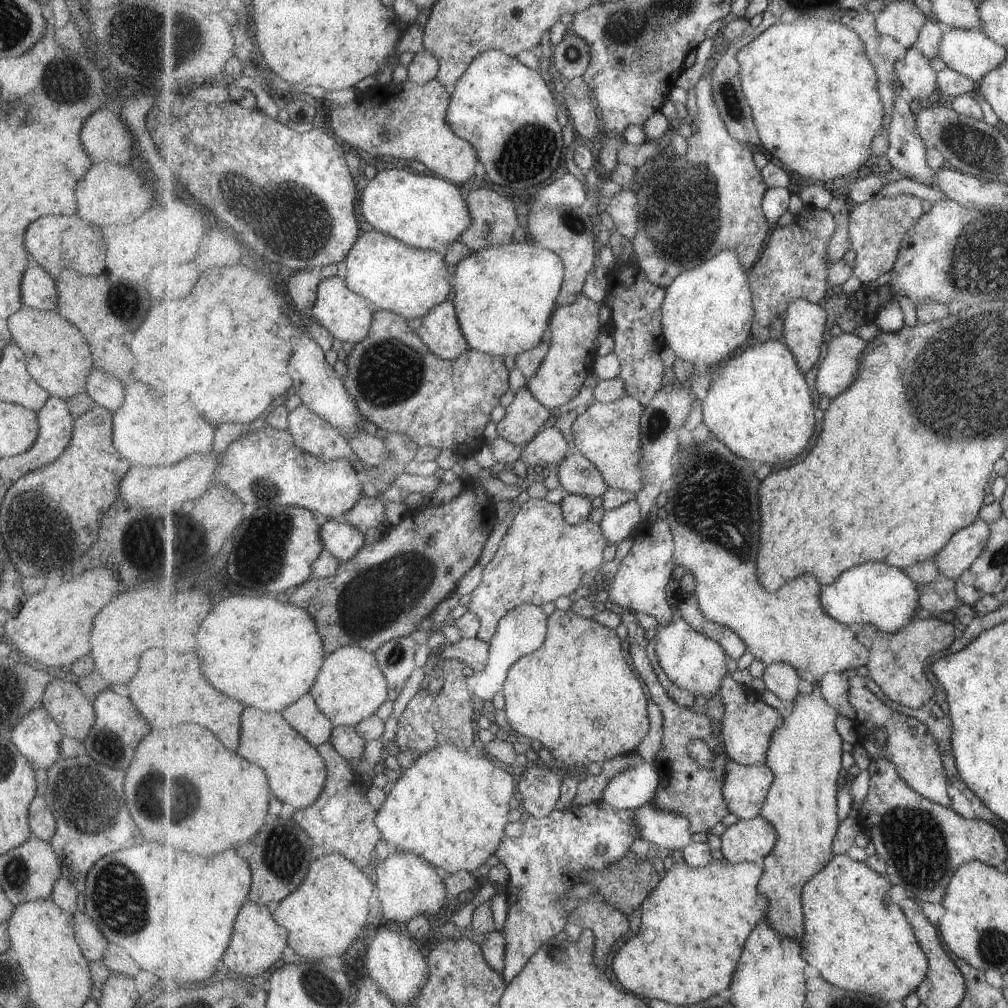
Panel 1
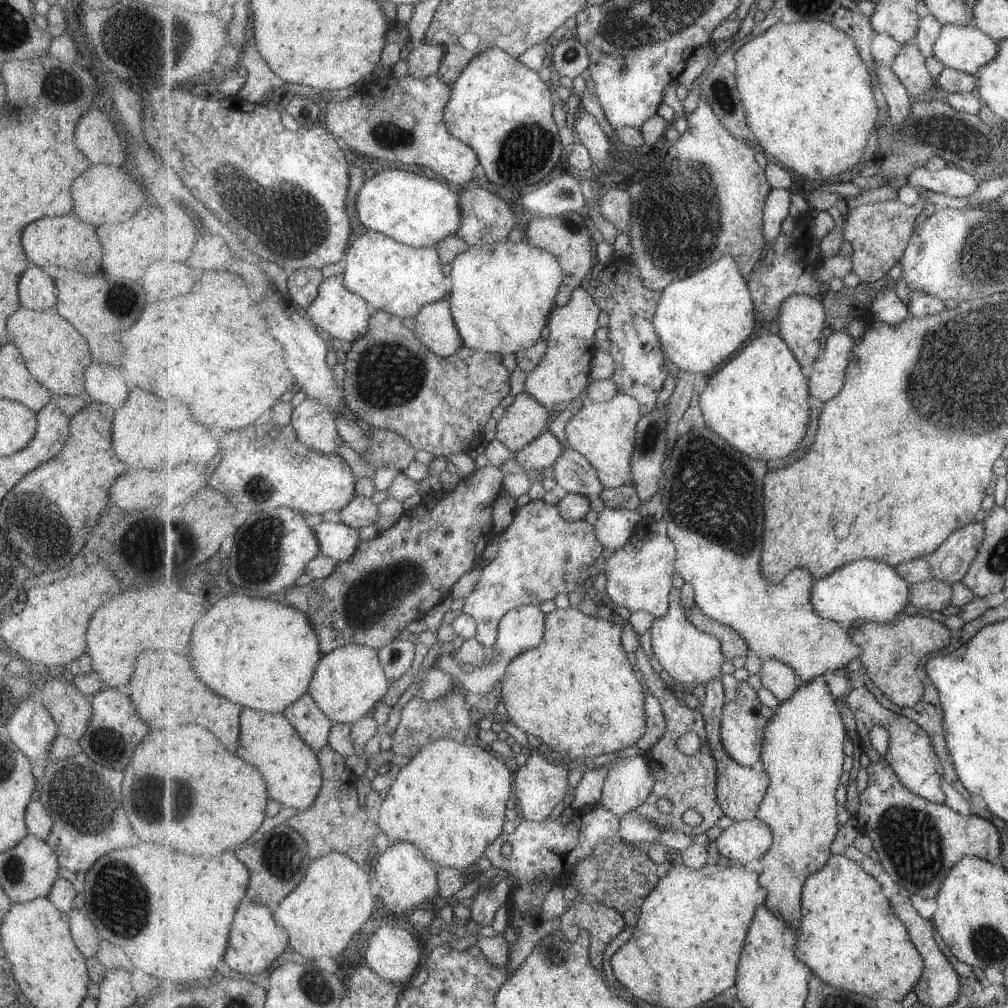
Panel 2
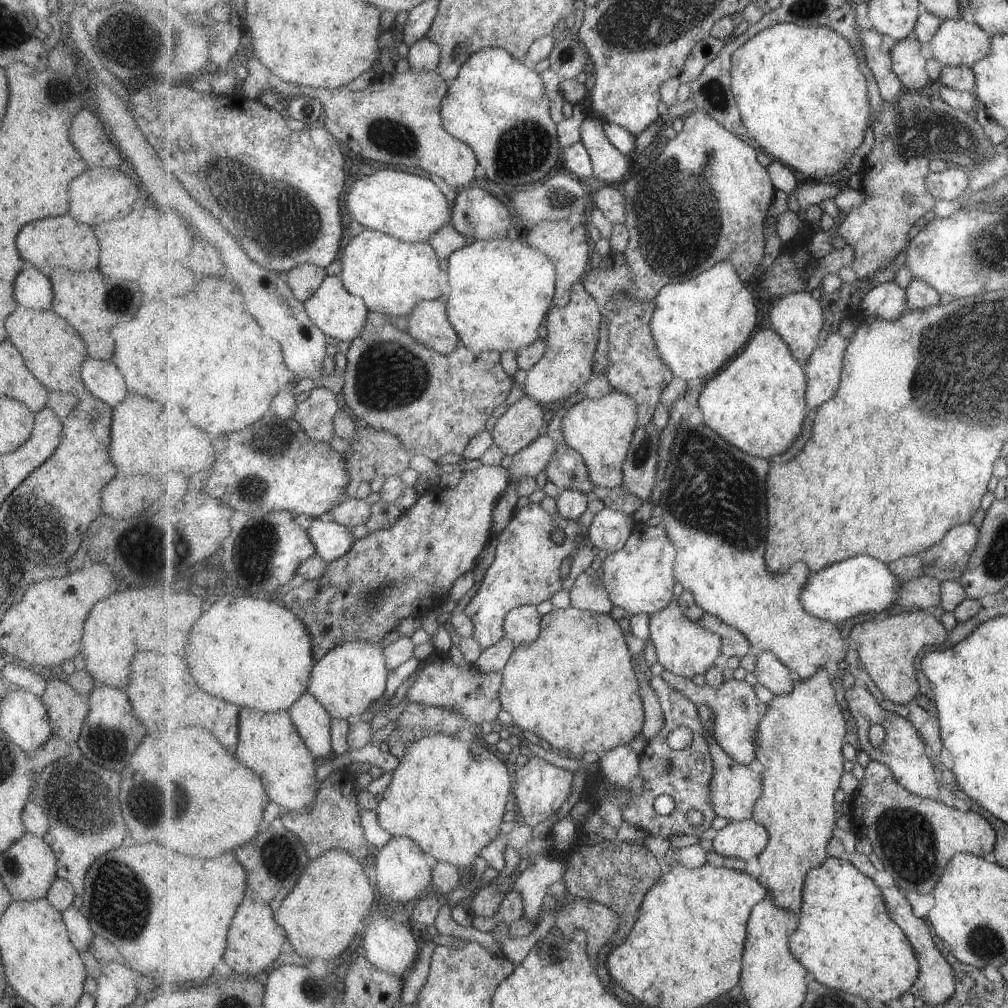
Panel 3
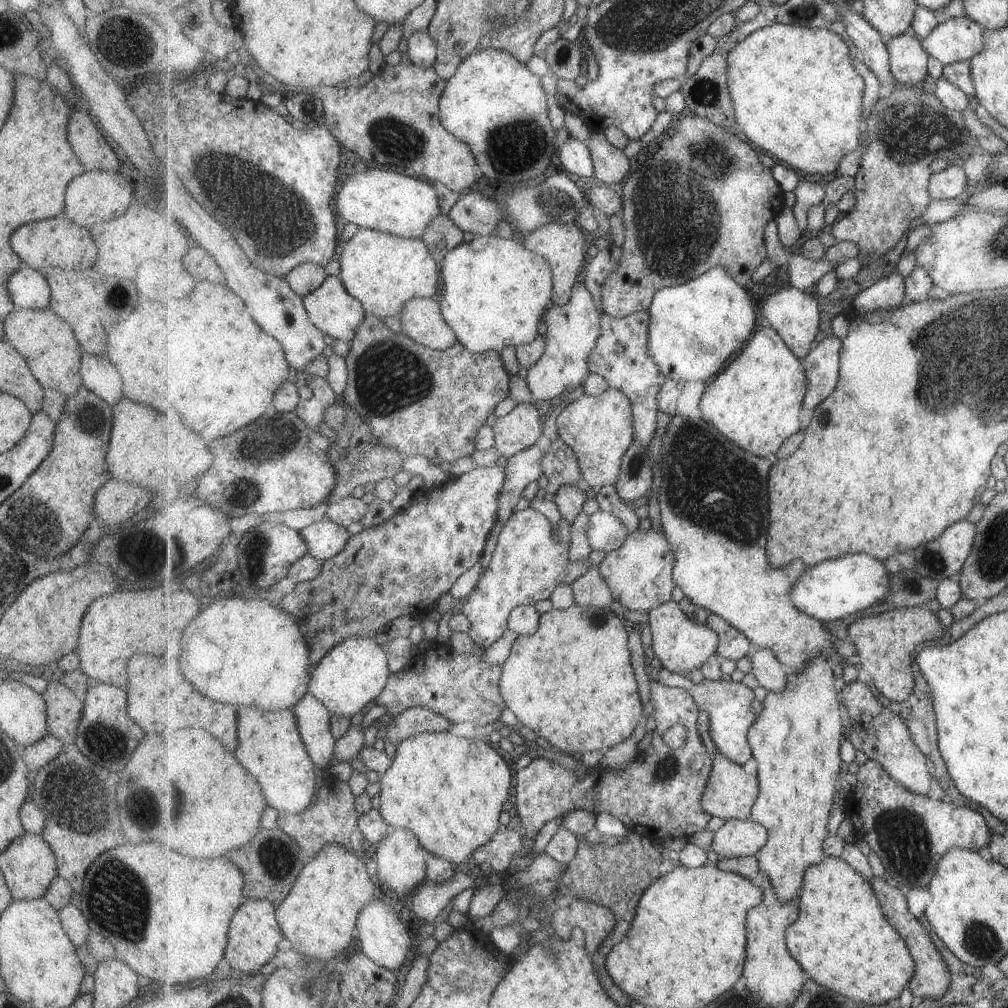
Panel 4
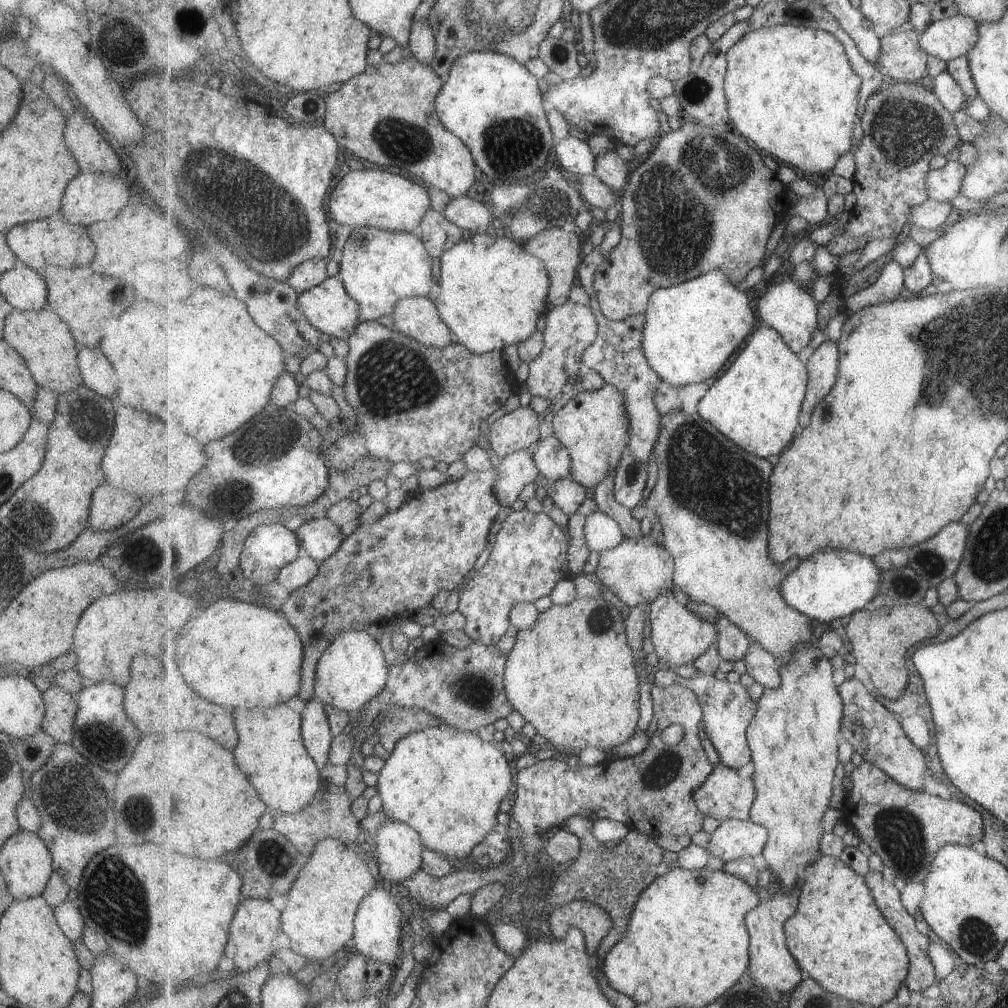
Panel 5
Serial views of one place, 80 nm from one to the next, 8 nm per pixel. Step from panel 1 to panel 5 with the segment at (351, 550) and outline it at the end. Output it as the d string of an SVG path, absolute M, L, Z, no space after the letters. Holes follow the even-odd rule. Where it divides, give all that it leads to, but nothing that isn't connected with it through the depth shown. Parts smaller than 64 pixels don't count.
M329 517L306 521L294 530L301 548L320 563L333 556L345 540L342 527Z

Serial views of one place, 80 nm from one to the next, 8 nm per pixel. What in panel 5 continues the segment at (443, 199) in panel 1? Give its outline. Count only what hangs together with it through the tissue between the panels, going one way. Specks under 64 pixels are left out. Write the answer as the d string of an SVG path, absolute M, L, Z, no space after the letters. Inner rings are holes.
M378 169L355 170L351 174L346 174L334 188L328 204L329 215L332 216L333 223L346 224L352 229L356 227L375 227L386 231L399 231L402 233L415 233L423 222L427 211L431 210L431 196L427 188L421 184L391 172Z

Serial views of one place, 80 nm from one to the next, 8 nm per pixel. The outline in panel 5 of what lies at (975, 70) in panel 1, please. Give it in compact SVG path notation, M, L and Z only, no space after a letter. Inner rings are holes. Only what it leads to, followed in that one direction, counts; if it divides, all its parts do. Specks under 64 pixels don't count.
M957 14L935 21L923 34L920 45L929 54L949 63L966 55L978 39L978 23L971 17Z

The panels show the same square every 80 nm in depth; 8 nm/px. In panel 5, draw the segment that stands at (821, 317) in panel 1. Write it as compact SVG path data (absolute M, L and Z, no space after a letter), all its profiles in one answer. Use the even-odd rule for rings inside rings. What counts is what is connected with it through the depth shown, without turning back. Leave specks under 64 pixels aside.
M791 277L775 286L769 285L759 300L758 315L767 325L776 328L787 344L797 353L809 345L809 342L813 340L813 335L819 329L818 303L812 292L809 292L805 286L799 285L799 282Z

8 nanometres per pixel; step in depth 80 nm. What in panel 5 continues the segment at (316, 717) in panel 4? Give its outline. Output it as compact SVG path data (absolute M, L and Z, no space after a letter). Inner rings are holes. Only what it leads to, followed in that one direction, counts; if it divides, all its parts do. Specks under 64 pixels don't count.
M317 697L305 702L303 712L303 736L306 747L320 770L330 762L334 732L324 705Z

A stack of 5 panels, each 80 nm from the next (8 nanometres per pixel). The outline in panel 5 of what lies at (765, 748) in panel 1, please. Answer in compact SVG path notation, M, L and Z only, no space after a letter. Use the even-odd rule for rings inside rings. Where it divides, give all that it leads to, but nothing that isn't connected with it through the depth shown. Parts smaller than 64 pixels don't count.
M661 670L657 674L657 686L679 684L697 693L704 710L704 730L710 742L715 746L719 758L724 765L741 768L752 760L751 745L748 741L748 728L758 711L758 702L754 702L749 694L749 687L739 682L732 683L726 679L719 680L713 675L697 671L691 679L679 677L672 670Z

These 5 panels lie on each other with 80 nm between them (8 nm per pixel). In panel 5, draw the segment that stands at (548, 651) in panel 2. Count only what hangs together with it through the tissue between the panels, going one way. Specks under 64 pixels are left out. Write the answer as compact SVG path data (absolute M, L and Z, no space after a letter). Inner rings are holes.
M577 598L567 606L553 604L551 608L540 614L534 627L520 629L513 649L509 652L510 659L506 668L506 691L514 710L521 714L525 722L529 722L537 733L552 743L557 749L566 752L575 748L583 750L587 746L594 746L603 750L611 750L624 742L627 742L638 730L638 722L641 710L641 686L639 686L639 674L636 667L636 658L629 644L626 619L621 616L621 607L611 606L607 600L592 598Z

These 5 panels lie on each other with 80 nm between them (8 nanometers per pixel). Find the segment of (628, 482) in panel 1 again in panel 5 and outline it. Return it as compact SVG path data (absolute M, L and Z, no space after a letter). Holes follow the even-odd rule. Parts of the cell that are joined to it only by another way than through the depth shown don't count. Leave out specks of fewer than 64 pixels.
M613 385L600 388L598 391L579 391L553 416L553 434L570 450L572 458L572 476L586 488L595 488L605 480L605 476L615 477L623 453L630 445L631 419L623 393Z

